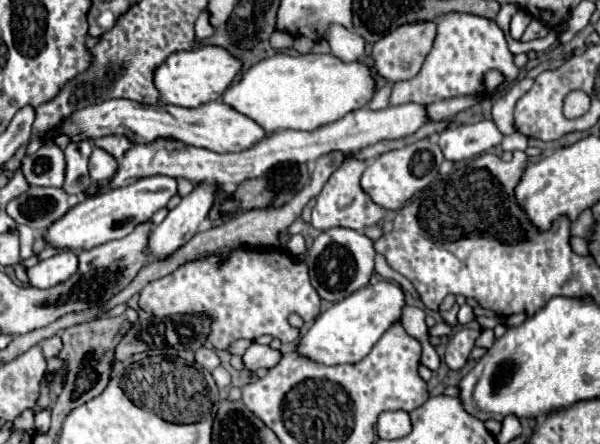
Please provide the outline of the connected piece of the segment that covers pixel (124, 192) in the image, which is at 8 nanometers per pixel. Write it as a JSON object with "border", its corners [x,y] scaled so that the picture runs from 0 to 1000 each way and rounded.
{"border":[[[277,394],[240,399],[220,417],[173,430],[170,439],[147,444],[127,466],[120,466],[100,498],[90,498],[80,516],[67,525],[80,556],[113,561],[113,565],[147,565],[160,552],[173,552],[187,538],[203,538],[223,520],[227,507],[247,498],[263,471],[277,466],[277,457],[293,439],[293,403]]]}

